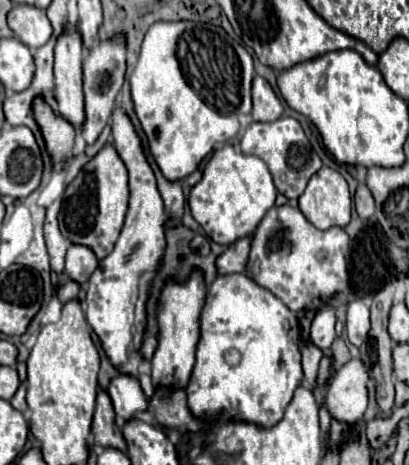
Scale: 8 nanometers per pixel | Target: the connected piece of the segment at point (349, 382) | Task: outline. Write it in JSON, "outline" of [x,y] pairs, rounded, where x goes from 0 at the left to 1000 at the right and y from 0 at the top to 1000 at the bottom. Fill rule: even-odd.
{"outline":[[[873,772],[819,802],[800,837],[800,880],[819,905],[858,910],[888,897],[897,880],[897,819],[902,802]]]}

